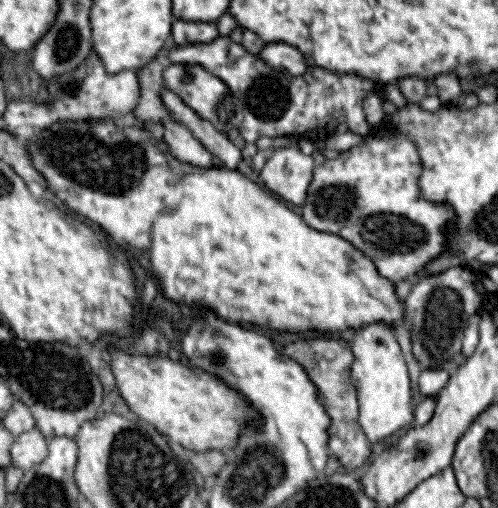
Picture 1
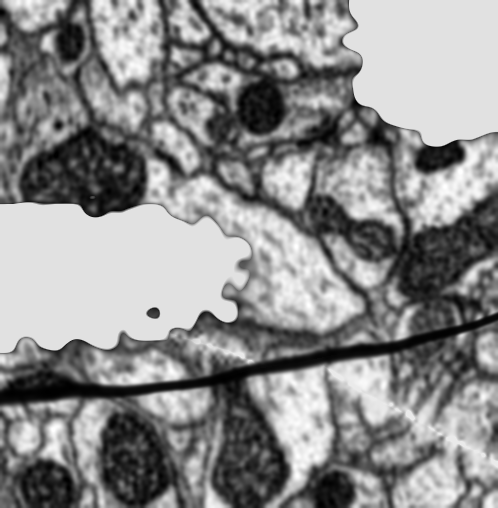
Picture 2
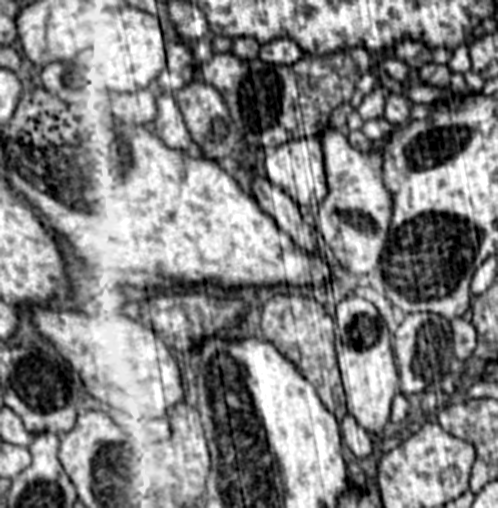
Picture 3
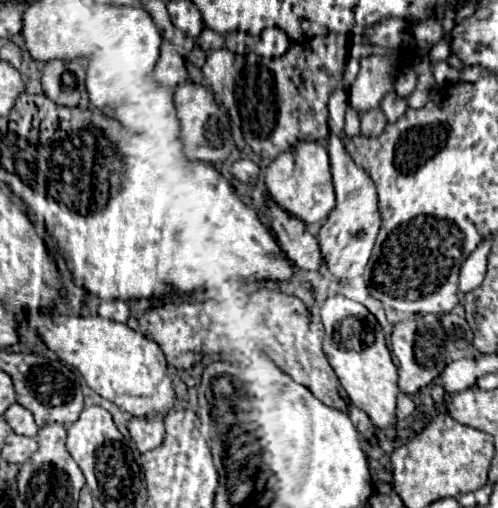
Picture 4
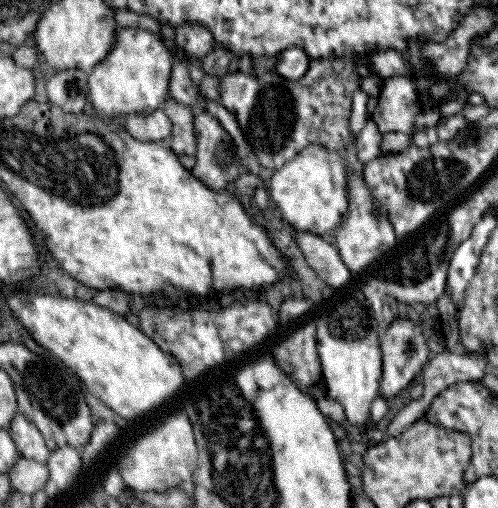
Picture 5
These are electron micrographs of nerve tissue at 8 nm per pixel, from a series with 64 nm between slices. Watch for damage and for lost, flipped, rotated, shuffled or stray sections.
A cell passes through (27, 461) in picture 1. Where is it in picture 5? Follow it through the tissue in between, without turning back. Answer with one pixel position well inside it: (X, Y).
(30, 475)

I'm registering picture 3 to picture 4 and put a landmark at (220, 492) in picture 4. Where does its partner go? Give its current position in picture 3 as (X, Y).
(215, 479)

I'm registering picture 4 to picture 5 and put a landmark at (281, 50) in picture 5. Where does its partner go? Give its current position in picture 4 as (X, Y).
(264, 29)

